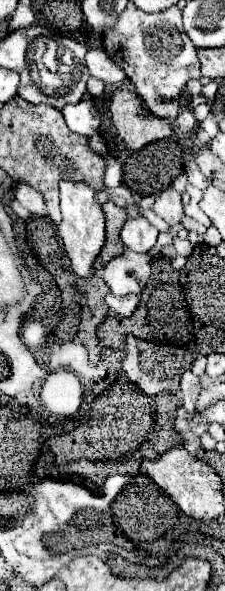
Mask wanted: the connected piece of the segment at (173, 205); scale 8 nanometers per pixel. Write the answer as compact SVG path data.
M165 189L161 197L155 201L153 211L165 219L169 225L179 225L183 219L183 207L181 207L181 195L175 193L173 189Z

